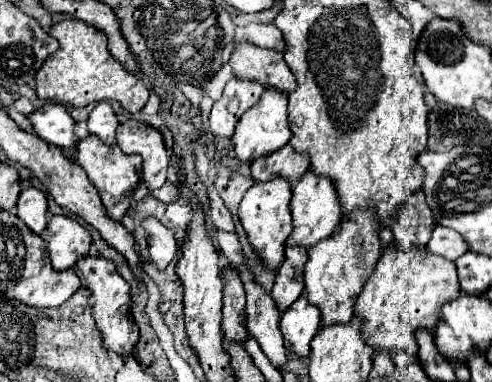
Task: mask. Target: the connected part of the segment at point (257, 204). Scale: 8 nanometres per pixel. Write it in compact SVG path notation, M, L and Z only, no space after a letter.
M277 178L263 184L253 184L239 204L239 220L247 232L249 244L263 262L263 266L273 272L279 270L281 262L285 260L285 240L291 234L289 202L291 202L291 182L287 182L285 178Z

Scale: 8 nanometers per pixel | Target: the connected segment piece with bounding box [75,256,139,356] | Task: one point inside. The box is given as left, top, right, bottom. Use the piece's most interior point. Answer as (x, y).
(111, 294)

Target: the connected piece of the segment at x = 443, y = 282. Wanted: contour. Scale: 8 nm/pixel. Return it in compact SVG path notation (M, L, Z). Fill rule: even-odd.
M397 246L383 250L375 272L365 284L355 304L355 314L361 320L361 334L367 346L375 352L385 350L387 354L403 350L417 356L417 330L433 330L439 324L439 308L457 300L461 288L457 282L457 268L453 262L433 256L429 252L403 252Z

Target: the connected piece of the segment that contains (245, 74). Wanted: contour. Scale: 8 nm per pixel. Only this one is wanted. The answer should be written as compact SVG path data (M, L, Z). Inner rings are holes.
M239 44L229 60L233 76L243 80L255 80L263 88L281 90L291 94L297 88L295 76L287 68L283 54L275 50L263 50L253 44Z

